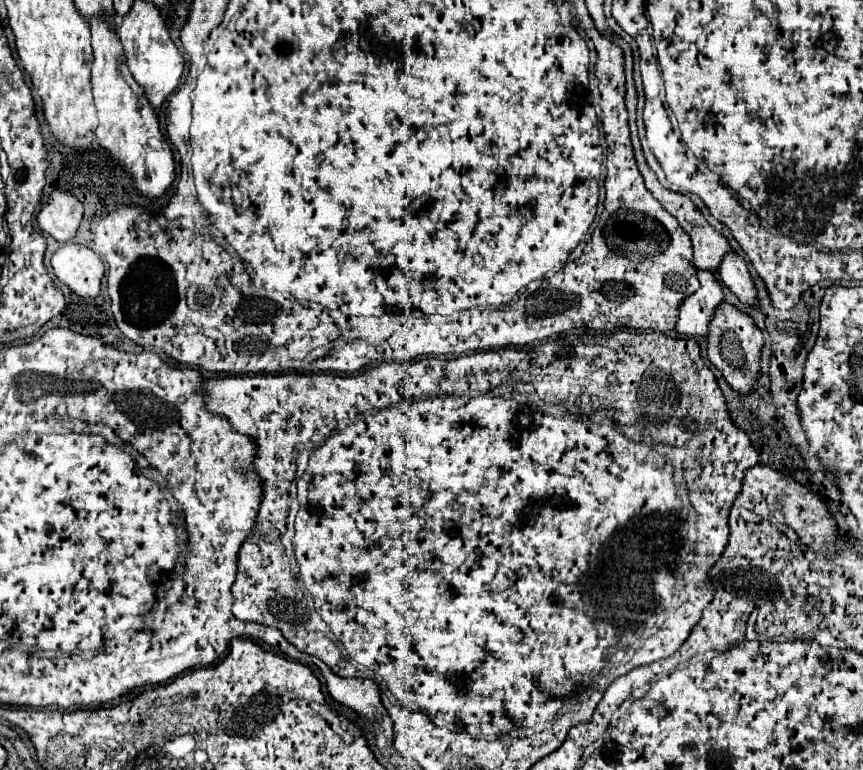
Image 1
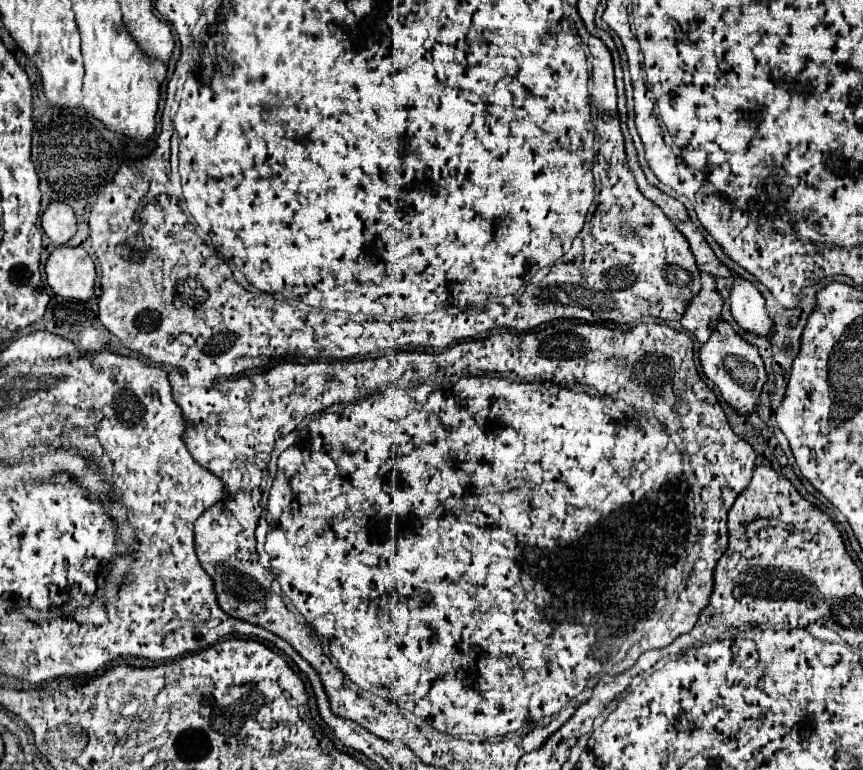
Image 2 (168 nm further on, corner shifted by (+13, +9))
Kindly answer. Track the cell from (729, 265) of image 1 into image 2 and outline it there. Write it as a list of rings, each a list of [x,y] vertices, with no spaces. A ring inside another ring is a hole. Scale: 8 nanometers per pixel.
[[[734,275],[734,287],[730,295],[730,307],[734,321],[748,333],[756,337],[770,337],[774,331],[774,323],[768,317],[764,297],[750,283]]]

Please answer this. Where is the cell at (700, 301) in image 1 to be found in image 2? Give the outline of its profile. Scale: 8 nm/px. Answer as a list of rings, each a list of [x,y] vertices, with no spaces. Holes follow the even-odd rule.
[[[702,273],[702,289],[680,319],[682,329],[696,335],[704,345],[710,339],[710,333],[714,331],[718,319],[722,317],[722,305],[724,301],[716,291],[716,279],[712,279],[708,273]]]

